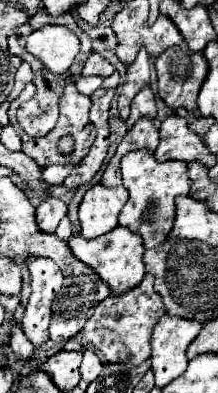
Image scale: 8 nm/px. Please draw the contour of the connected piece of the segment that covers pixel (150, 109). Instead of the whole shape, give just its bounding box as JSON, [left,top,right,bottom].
[127,85,155,127]

